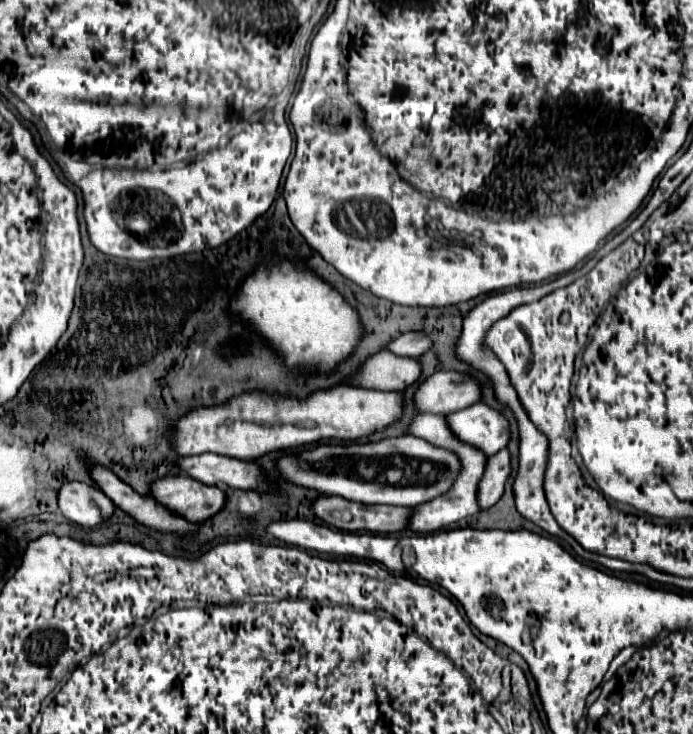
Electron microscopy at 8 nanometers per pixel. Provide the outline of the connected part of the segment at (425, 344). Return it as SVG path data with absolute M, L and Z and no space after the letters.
M406 332L400 338L392 340L390 344L386 344L384 350L396 354L396 356L408 356L408 358L416 358L424 352L428 352L432 346L430 338L424 332Z

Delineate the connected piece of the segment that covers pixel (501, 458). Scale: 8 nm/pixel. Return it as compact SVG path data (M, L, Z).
M504 448L498 454L488 458L484 474L478 482L476 500L478 500L480 508L490 508L500 500L508 474L510 474L510 454Z

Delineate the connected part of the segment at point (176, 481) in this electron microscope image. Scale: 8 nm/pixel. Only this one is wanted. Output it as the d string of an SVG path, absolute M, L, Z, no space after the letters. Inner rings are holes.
M184 474L154 480L150 496L170 514L182 516L192 524L214 516L224 506L224 492L220 488L206 486Z

